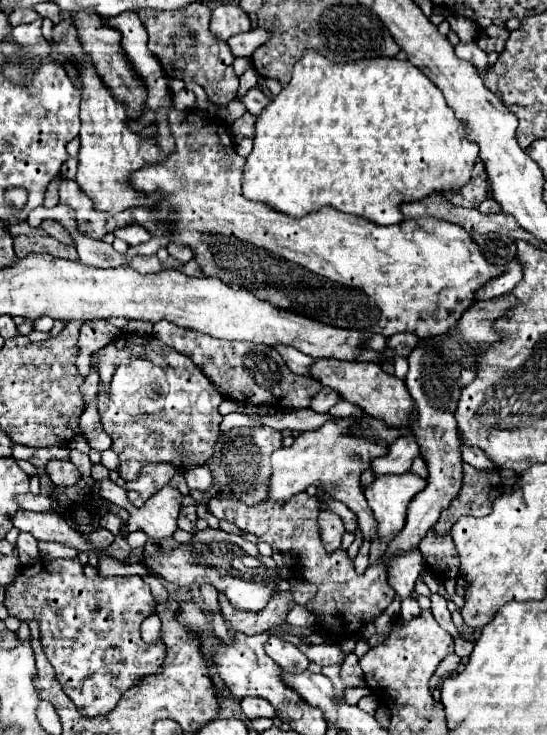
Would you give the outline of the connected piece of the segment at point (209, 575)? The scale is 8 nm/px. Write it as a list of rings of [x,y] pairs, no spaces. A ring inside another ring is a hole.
[[[221,529],[197,531],[191,543],[179,545],[173,551],[157,549],[155,555],[143,555],[137,563],[145,565],[165,581],[179,585],[181,589],[201,587],[203,583],[209,583],[217,593],[225,593],[235,609],[251,613],[263,611],[267,607],[271,597],[277,595],[277,583],[281,581],[277,563],[271,557],[263,557],[257,551],[257,545]]]

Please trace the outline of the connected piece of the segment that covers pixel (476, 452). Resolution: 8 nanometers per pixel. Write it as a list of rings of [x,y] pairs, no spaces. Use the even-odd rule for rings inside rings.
[[[461,443],[461,457],[463,457],[465,463],[469,463],[469,465],[473,465],[473,467],[479,467],[479,469],[483,469],[483,467],[495,467],[495,465],[485,457],[485,453],[483,453],[481,449],[471,447],[471,445],[465,445],[465,443]]]

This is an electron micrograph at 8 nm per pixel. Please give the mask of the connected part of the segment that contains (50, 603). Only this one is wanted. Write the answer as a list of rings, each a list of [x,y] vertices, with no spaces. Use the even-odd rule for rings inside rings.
[[[43,559],[37,565],[25,567],[15,583],[5,591],[5,607],[9,615],[17,619],[39,621],[41,643],[45,657],[55,669],[57,681],[61,683],[65,695],[75,703],[81,715],[97,717],[107,715],[115,709],[119,697],[129,687],[137,685],[141,679],[155,675],[165,659],[165,645],[147,645],[141,639],[141,623],[153,613],[155,599],[147,583],[141,577],[107,577],[107,579],[87,579],[79,559]]]

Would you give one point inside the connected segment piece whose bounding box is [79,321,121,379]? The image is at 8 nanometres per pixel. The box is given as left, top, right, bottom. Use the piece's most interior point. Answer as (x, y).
(94, 334)

